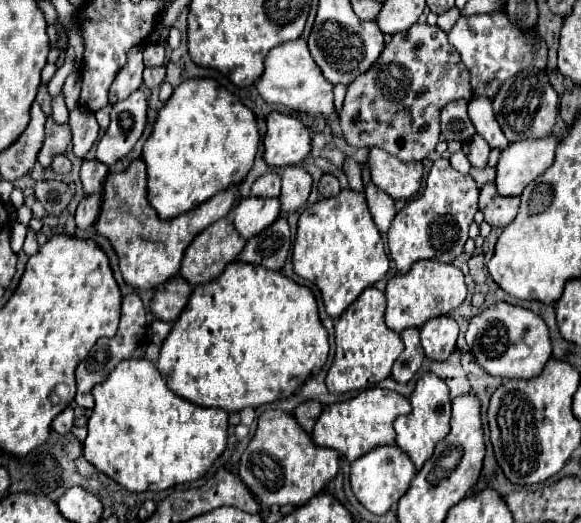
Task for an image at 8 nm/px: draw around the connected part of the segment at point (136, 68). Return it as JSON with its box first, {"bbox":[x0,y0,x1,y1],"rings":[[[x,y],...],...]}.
{"bbox":[109,48,143,104],"rings":[[[133,48],[131,56],[127,56],[127,64],[117,72],[111,90],[109,90],[109,102],[115,104],[127,96],[131,96],[143,82],[143,56],[141,48]]]}

